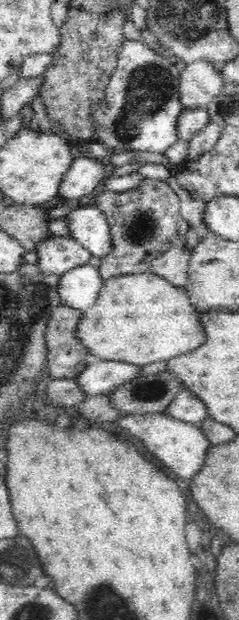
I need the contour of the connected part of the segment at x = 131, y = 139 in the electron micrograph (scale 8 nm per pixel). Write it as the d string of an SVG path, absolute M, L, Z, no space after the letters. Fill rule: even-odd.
M139 41L126 43L120 58L117 71L107 88L109 106L103 107L96 115L100 132L95 140L112 146L115 152L149 150L164 153L181 139L179 120L186 110L179 84L182 70Z

